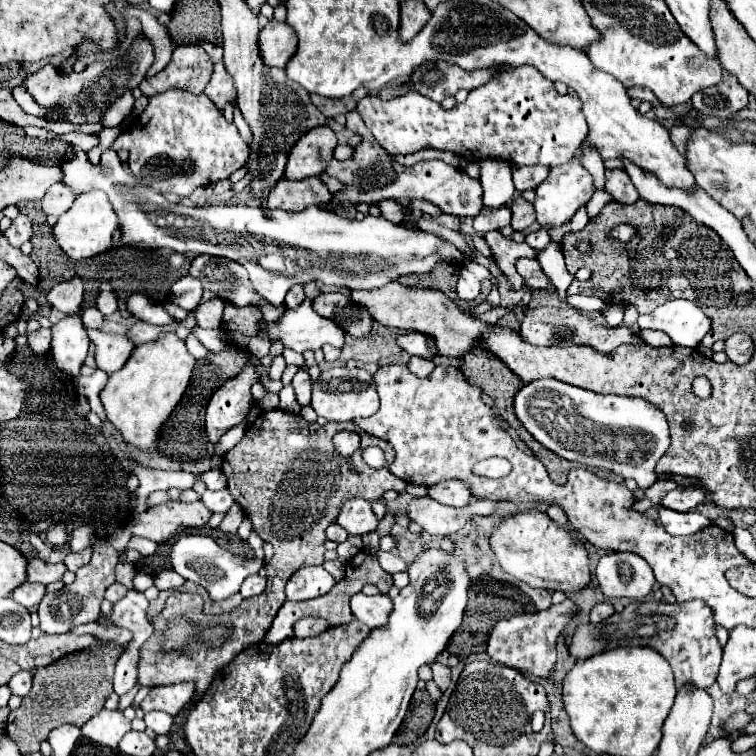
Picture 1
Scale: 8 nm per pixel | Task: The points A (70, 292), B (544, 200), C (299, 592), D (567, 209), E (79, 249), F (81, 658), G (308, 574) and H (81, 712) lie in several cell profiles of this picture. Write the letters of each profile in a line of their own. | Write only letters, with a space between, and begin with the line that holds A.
A
B D
C G
E
F H

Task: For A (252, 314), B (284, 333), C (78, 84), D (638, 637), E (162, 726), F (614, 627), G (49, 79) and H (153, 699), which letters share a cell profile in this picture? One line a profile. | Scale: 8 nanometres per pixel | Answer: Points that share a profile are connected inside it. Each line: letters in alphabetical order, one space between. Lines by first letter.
A
B
C G
D F
E
H

